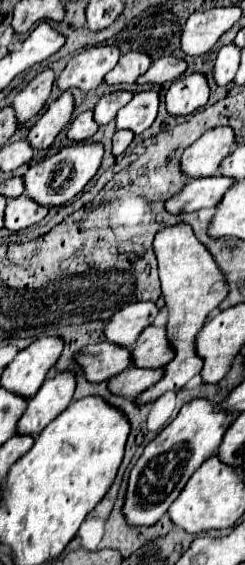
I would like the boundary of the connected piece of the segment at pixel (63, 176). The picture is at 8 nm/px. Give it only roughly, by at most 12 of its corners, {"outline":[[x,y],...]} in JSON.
{"outline":[[75,142],[33,164],[25,194],[61,206],[97,174],[101,142]]}

